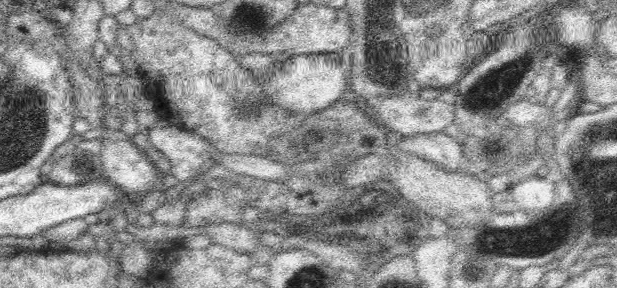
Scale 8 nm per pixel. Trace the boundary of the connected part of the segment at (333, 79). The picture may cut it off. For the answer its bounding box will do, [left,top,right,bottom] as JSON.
[263,54,349,119]

